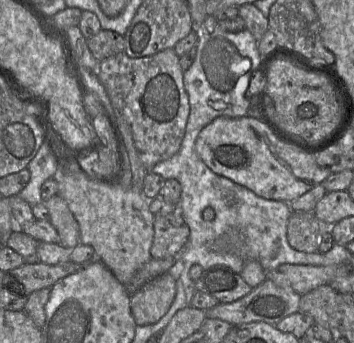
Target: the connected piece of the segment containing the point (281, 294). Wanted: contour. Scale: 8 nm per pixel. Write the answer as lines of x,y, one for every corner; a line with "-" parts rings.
266,278
246,296
230,303
220,303
213,308
206,310
206,315
207,318
220,319
230,323
232,326
251,322
265,322
276,325
285,317
300,311
300,298
300,294
281,287

